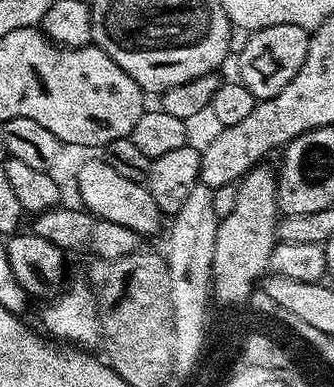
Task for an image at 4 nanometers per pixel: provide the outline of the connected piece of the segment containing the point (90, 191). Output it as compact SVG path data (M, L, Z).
M102 159L89 160L80 166L77 172L77 190L82 200L80 203L88 213L109 220L110 223L133 228L141 236L155 233L163 221L163 215L147 186L143 182L126 180L125 176L118 175Z

